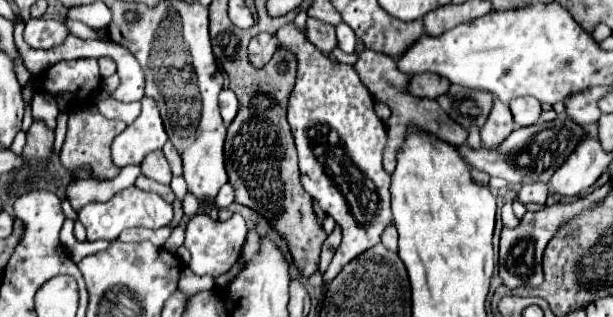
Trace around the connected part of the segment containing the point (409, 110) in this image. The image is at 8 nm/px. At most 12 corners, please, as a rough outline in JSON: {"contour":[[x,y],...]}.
{"contour":[[370,49],[354,69],[386,121],[384,167],[396,167],[406,127],[418,127],[456,147],[468,139],[434,99],[412,97],[396,61]]}

